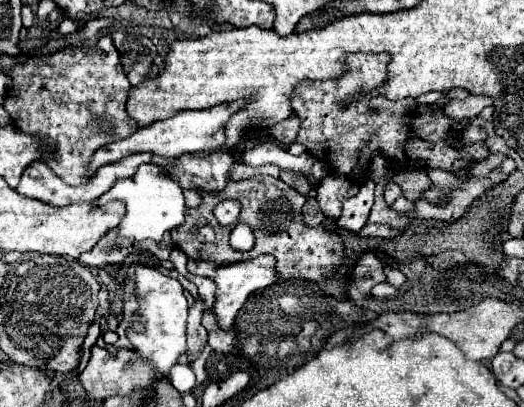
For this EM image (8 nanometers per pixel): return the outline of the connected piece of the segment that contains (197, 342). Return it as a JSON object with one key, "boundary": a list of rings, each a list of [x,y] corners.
{"boundary":[[[195,300],[195,304],[191,304],[189,308],[187,330],[185,330],[189,364],[199,358],[199,354],[203,352],[203,346],[207,344],[207,330],[201,326],[201,318],[203,318],[203,300]]]}

